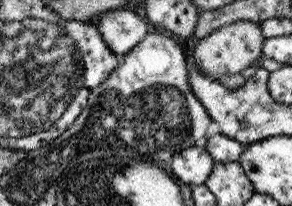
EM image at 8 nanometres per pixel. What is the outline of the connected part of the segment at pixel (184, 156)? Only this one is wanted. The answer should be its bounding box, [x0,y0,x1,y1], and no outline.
[171,144,217,186]

